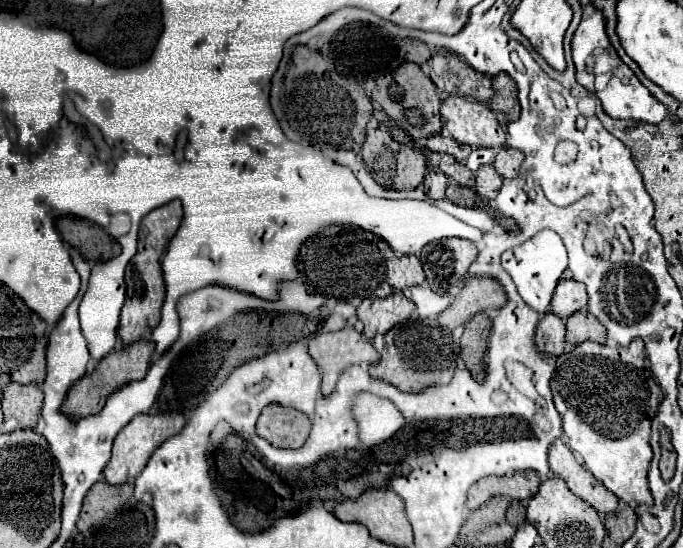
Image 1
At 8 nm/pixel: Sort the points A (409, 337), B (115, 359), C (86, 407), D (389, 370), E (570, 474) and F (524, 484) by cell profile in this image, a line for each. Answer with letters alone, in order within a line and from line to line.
A D
B C
E
F

